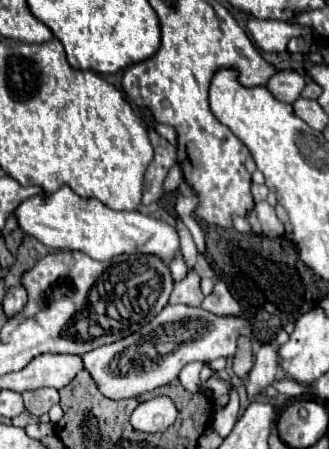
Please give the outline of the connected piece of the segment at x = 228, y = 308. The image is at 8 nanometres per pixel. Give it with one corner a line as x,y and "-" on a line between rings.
217,280
213,292
203,300
201,308
215,316
241,316
241,308
237,300
229,294
227,286
221,280

